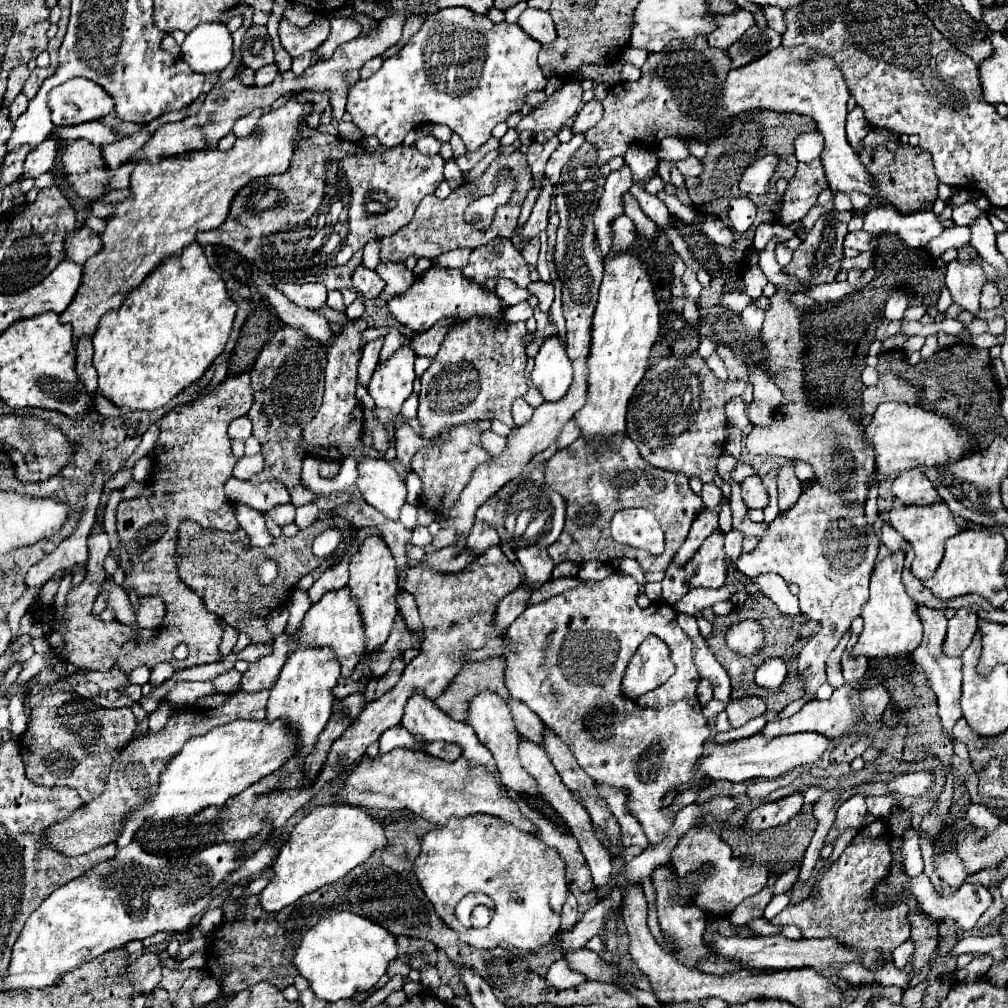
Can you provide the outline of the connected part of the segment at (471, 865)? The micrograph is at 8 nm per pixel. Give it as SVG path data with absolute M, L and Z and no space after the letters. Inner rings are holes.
M493 815L453 817L445 827L427 833L421 841L421 855L415 861L413 873L437 915L459 933L463 943L479 949L513 945L531 951L549 943L561 927L561 909L569 897L565 861L557 851ZM477 891L493 899L495 917L483 929L467 929L457 921L455 905L467 893Z

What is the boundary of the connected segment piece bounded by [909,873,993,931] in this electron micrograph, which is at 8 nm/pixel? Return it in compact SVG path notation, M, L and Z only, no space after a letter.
M925 873L917 875L909 883L911 893L915 895L919 907L933 919L955 919L961 929L969 931L975 927L979 917L989 909L993 895L983 885L965 883L957 893L943 897L939 895Z

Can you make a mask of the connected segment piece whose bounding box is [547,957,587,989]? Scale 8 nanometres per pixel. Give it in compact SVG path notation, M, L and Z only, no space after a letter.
M561 957L559 961L555 961L549 971L547 971L547 981L553 983L557 989L569 989L569 987L577 987L579 983L583 983L587 977L583 977L579 971L571 971L569 963L565 957Z

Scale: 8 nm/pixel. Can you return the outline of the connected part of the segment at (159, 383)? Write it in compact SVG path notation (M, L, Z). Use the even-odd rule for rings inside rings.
M193 241L191 245L185 247L185 253L183 253L183 255L167 259L167 261L165 261L163 265L159 265L153 273L149 273L147 279L145 279L137 289L133 289L133 291L127 295L127 299L125 299L125 303L121 305L121 309L109 311L109 313L101 319L101 323L99 323L99 327L97 327L95 335L93 335L93 347L95 347L93 365L95 365L97 373L99 373L99 393L101 393L103 397L107 397L109 401L113 401L117 407L121 407L121 409L131 409L131 411L153 411L153 409L159 409L159 407L167 405L167 403L169 403L177 393L181 393L185 387L197 383L197 381L207 373L207 369L211 367L211 363L223 353L223 349L225 349L225 345L227 345L227 341L229 341L229 333L231 333L231 325L233 325L235 313L237 313L237 303L227 295L227 289L225 289L223 279L209 267L207 257L205 257L201 245L199 245L197 241Z

